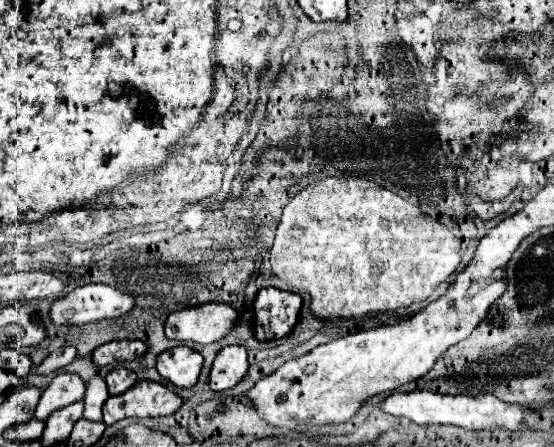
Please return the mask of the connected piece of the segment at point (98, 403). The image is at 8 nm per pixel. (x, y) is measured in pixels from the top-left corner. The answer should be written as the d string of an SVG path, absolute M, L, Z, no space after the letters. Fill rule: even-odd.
M94 376L86 382L86 396L84 396L84 418L88 420L102 420L102 406L108 398L106 380L100 376Z

